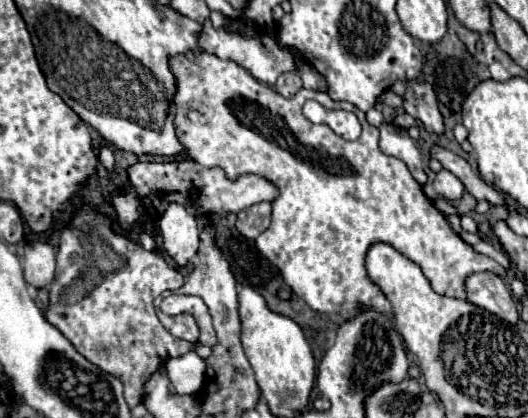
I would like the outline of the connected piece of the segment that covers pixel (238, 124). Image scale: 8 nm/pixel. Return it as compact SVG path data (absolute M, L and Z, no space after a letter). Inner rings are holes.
M207 52L173 56L169 60L171 72L177 80L175 92L175 132L187 150L187 156L203 164L205 168L221 166L229 178L243 172L255 172L273 180L281 194L273 200L271 226L255 240L257 250L279 268L285 284L303 298L315 312L339 312L343 318L351 318L357 312L357 304L367 304L383 314L391 314L391 302L375 282L369 280L365 258L373 244L389 242L409 260L421 266L423 274L431 282L433 290L443 296L467 298L463 288L467 276L475 272L495 272L505 278L505 268L485 254L473 250L471 244L453 232L447 218L435 208L435 204L423 194L421 184L409 174L405 162L387 156L379 150L379 130L367 124L365 114L351 102L335 102L327 92L315 92L301 88L295 96L279 96L271 86L257 82L243 66L233 60L221 60ZM305 100L317 100L325 108L341 108L357 114L363 132L355 142L343 140L327 124L313 124L303 116Z

